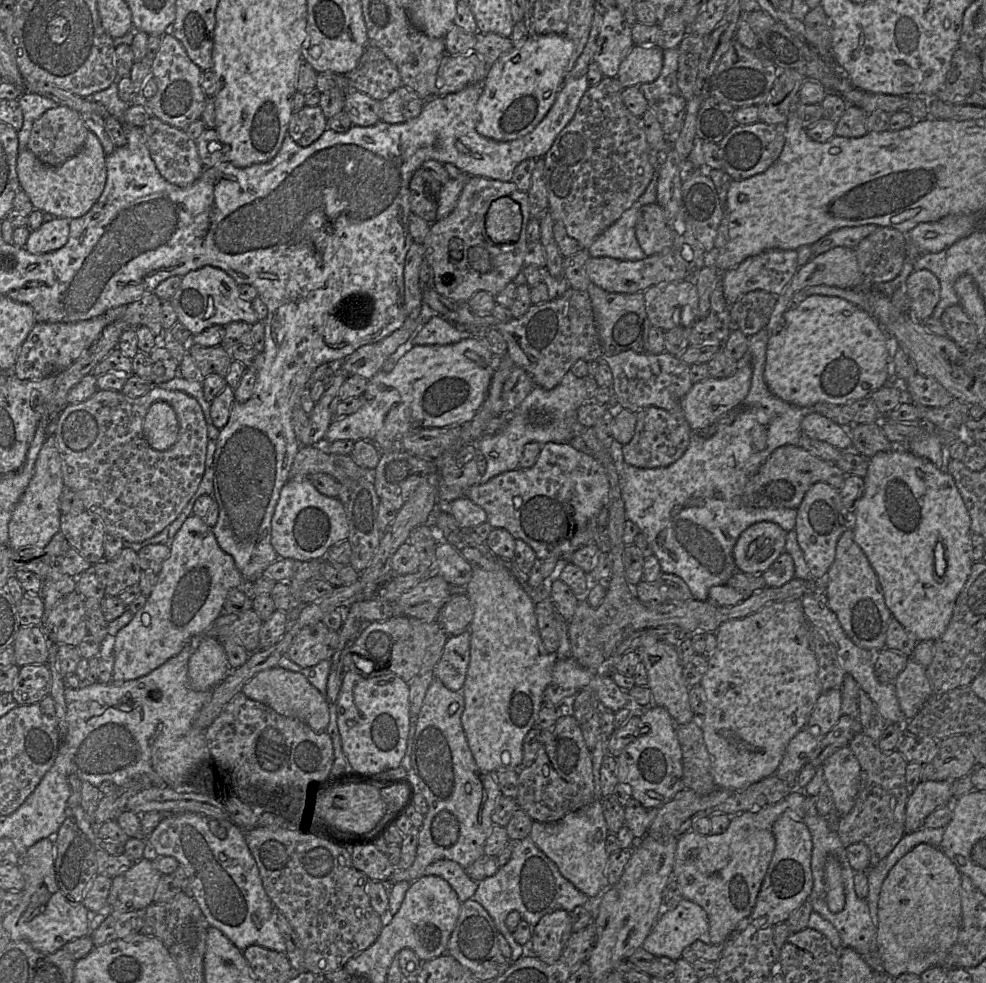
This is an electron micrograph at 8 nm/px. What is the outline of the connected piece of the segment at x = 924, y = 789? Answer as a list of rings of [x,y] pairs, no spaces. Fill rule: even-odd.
[[[921,781],[906,804],[905,833],[921,829],[928,815],[953,800],[953,782]]]

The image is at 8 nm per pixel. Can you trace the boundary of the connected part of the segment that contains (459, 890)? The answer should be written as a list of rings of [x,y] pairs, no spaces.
[[[442,859],[428,865],[421,876],[438,876],[444,879],[455,891],[461,903],[472,898],[477,882],[472,880],[458,863]]]

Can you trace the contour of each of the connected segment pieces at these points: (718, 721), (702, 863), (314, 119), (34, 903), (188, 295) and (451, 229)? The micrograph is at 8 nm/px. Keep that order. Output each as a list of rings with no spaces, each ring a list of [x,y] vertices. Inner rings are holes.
[[[801,599],[775,602],[746,617],[728,620],[722,623],[715,633],[717,645],[711,657],[707,660],[708,669],[700,683],[706,693],[706,710],[702,717],[696,717],[696,719],[699,720],[704,741],[710,754],[715,784],[719,789],[742,789],[775,775],[789,742],[799,731],[806,727],[808,719],[823,693],[822,683],[819,679],[818,662],[810,647],[809,621],[804,614]]]
[[[795,788],[776,804],[732,816],[727,830],[721,834],[701,835],[690,830],[678,838],[673,879],[680,885],[683,898],[700,905],[707,913],[712,944],[724,943],[732,932],[749,920],[775,850],[773,825],[786,810],[792,810],[804,819],[806,798],[802,790]]]
[[[305,105],[300,111],[293,112],[288,126],[288,135],[301,147],[308,147],[315,142],[327,129],[327,118],[319,105]]]
[[[54,836],[37,841],[24,852],[19,864],[25,880],[21,902],[2,918],[3,928],[11,941],[27,941],[42,953],[54,953],[68,942],[91,934],[89,910],[81,903],[70,902],[60,891],[55,878],[54,860]]]
[[[204,266],[184,275],[170,302],[178,322],[192,335],[200,334],[213,325],[225,326],[231,322],[246,322],[252,326],[259,321],[252,304],[240,297],[239,285],[235,280],[225,271],[213,266]]]
[[[470,176],[464,183],[454,209],[444,219],[431,223],[430,231],[421,244],[424,248],[424,260],[433,272],[433,289],[457,303],[466,303],[478,291],[486,291],[495,296],[512,282],[524,267],[529,220],[530,204],[527,192],[518,190],[511,181]],[[500,197],[509,197],[520,206],[522,227],[514,243],[494,244],[485,233],[485,215],[491,203]]]

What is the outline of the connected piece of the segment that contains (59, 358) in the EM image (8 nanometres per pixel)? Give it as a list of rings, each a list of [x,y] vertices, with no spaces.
[[[104,315],[74,323],[36,323],[20,347],[12,373],[20,380],[39,380],[57,374],[78,360],[107,325]]]

